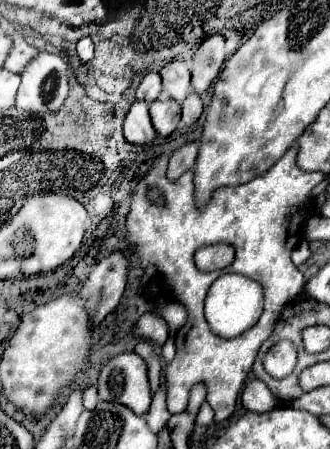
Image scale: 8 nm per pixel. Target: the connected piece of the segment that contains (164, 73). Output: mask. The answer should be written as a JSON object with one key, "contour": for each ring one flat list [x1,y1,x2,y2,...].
{"contour":[[176,58,168,62,160,70,160,76,162,76,164,92,176,102,182,102,190,94,190,66,186,60]]}

